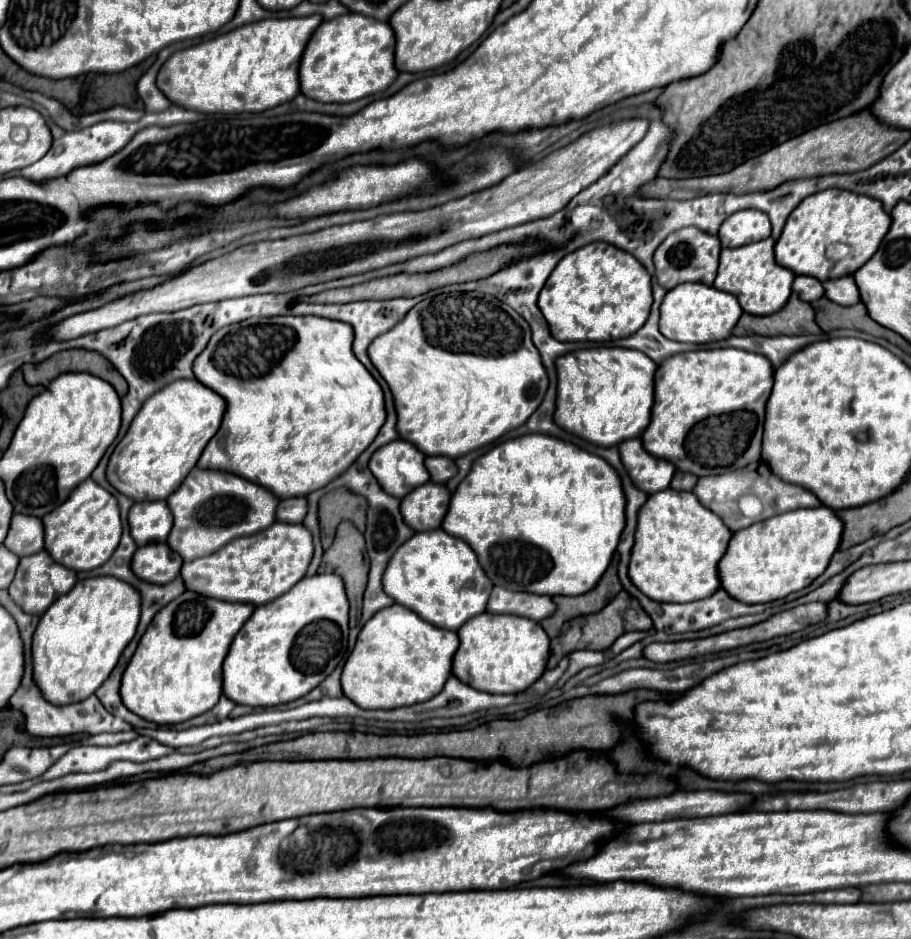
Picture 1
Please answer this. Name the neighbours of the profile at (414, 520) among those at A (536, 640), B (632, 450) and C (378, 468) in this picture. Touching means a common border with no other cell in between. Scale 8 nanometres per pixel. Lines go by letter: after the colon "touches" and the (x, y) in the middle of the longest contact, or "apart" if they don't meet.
A: apart
B: apart
C: touches (415, 487)

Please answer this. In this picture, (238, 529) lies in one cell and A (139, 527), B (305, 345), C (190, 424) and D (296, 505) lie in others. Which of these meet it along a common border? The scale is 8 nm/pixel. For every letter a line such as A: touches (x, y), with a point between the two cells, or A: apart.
A: touches (172, 520)
B: touches (241, 477)
C: touches (181, 483)
D: touches (275, 510)

